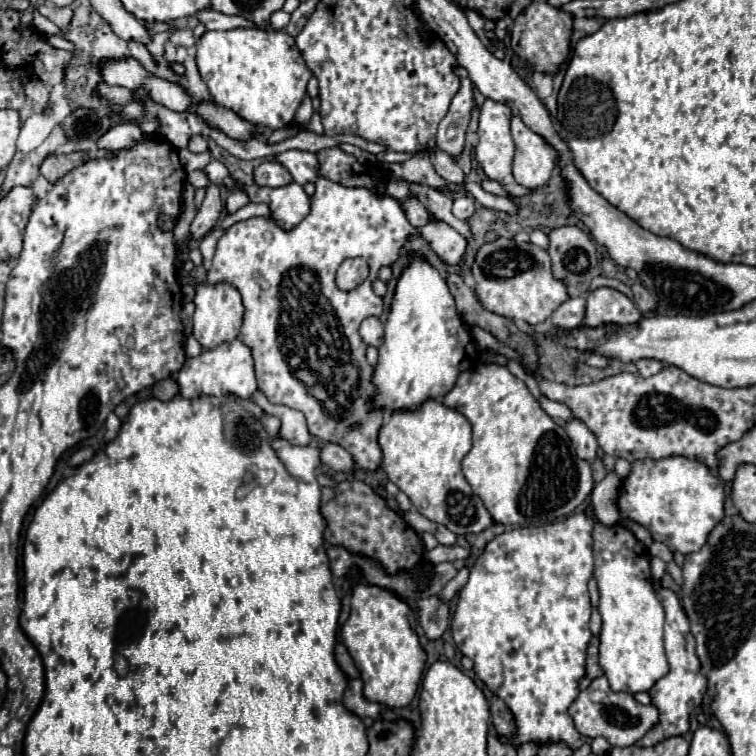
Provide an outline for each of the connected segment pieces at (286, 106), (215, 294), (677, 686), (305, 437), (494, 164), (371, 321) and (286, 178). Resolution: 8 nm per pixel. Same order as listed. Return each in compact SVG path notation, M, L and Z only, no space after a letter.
M257 27L205 31L197 41L197 67L215 103L231 109L253 125L267 127L269 131L293 123L295 111L307 95L307 81L311 79L311 71L289 33Z
M180 271L182 285L194 285L195 287L195 313L193 313L193 337L201 343L203 349L215 349L215 345L221 345L223 341L233 341L239 335L241 323L243 323L243 305L241 295L235 287L227 283L217 285L195 285L189 272Z
M659 589L657 591L659 601L665 607L665 651L669 657L669 673L665 677L661 677L651 689L651 705L657 707L659 711L659 725L655 725L655 729L649 729L645 733L643 739L637 741L637 745L641 747L651 747L667 737L675 737L675 735L683 735L689 731L689 715L695 707L701 705L703 693L707 689L707 679L701 675L701 663L695 655L695 639L689 631L689 619L677 599L677 595L671 589Z
M257 391L253 395L253 403L257 403L265 415L273 415L273 417L281 419L279 437L283 437L291 445L311 445L311 435L307 431L307 423L305 423L303 413L299 413L297 409L285 407L285 405L269 403L261 391Z
M485 99L485 103L481 105L481 117L479 117L479 129L477 129L479 145L475 149L475 159L483 167L485 175L489 179L501 183L507 193L511 193L511 195L527 195L529 191L525 187L521 187L511 175L511 163L513 163L513 155L515 155L515 143L513 143L511 131L509 131L511 117L513 117L513 113L511 113L511 109L507 109L507 105L499 103L499 101Z
M367 317L359 327L359 335L367 345L381 347L383 345L383 323L377 317Z
M263 161L255 169L255 183L265 187L283 187L293 181L291 173L279 161Z

